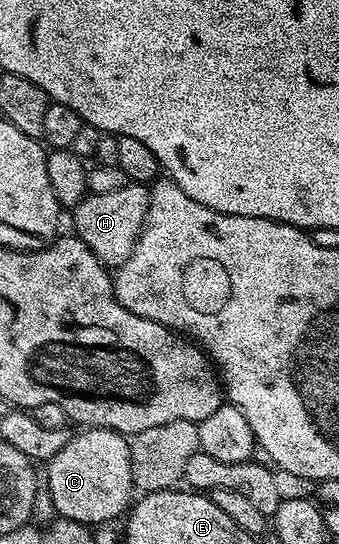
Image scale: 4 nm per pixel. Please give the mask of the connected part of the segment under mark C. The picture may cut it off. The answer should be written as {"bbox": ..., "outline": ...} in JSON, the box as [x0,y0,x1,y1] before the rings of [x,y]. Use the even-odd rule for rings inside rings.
{"bbox":[47,427,135,525],"outline":[[[90,427],[78,432],[47,464],[49,499],[58,511],[56,514],[62,519],[86,525],[109,523],[117,518],[120,520],[130,510],[135,495],[131,481],[129,439],[118,431],[108,431],[102,427]]]}

